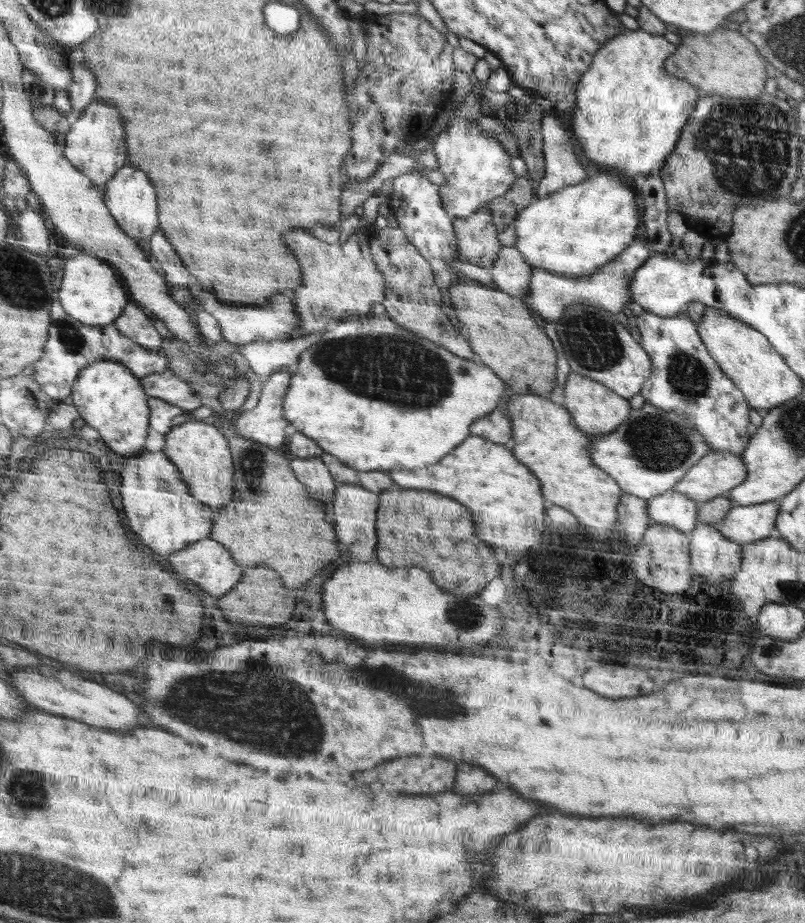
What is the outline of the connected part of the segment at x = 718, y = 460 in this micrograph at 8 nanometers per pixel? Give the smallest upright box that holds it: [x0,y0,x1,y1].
[672,450,748,504]

